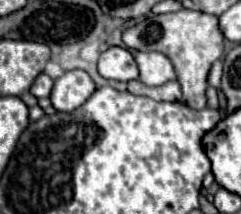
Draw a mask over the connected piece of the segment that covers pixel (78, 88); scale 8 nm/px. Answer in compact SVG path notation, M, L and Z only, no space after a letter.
M72 69L54 81L50 101L56 111L70 113L76 107L80 107L94 93L94 89L96 85L86 71Z

